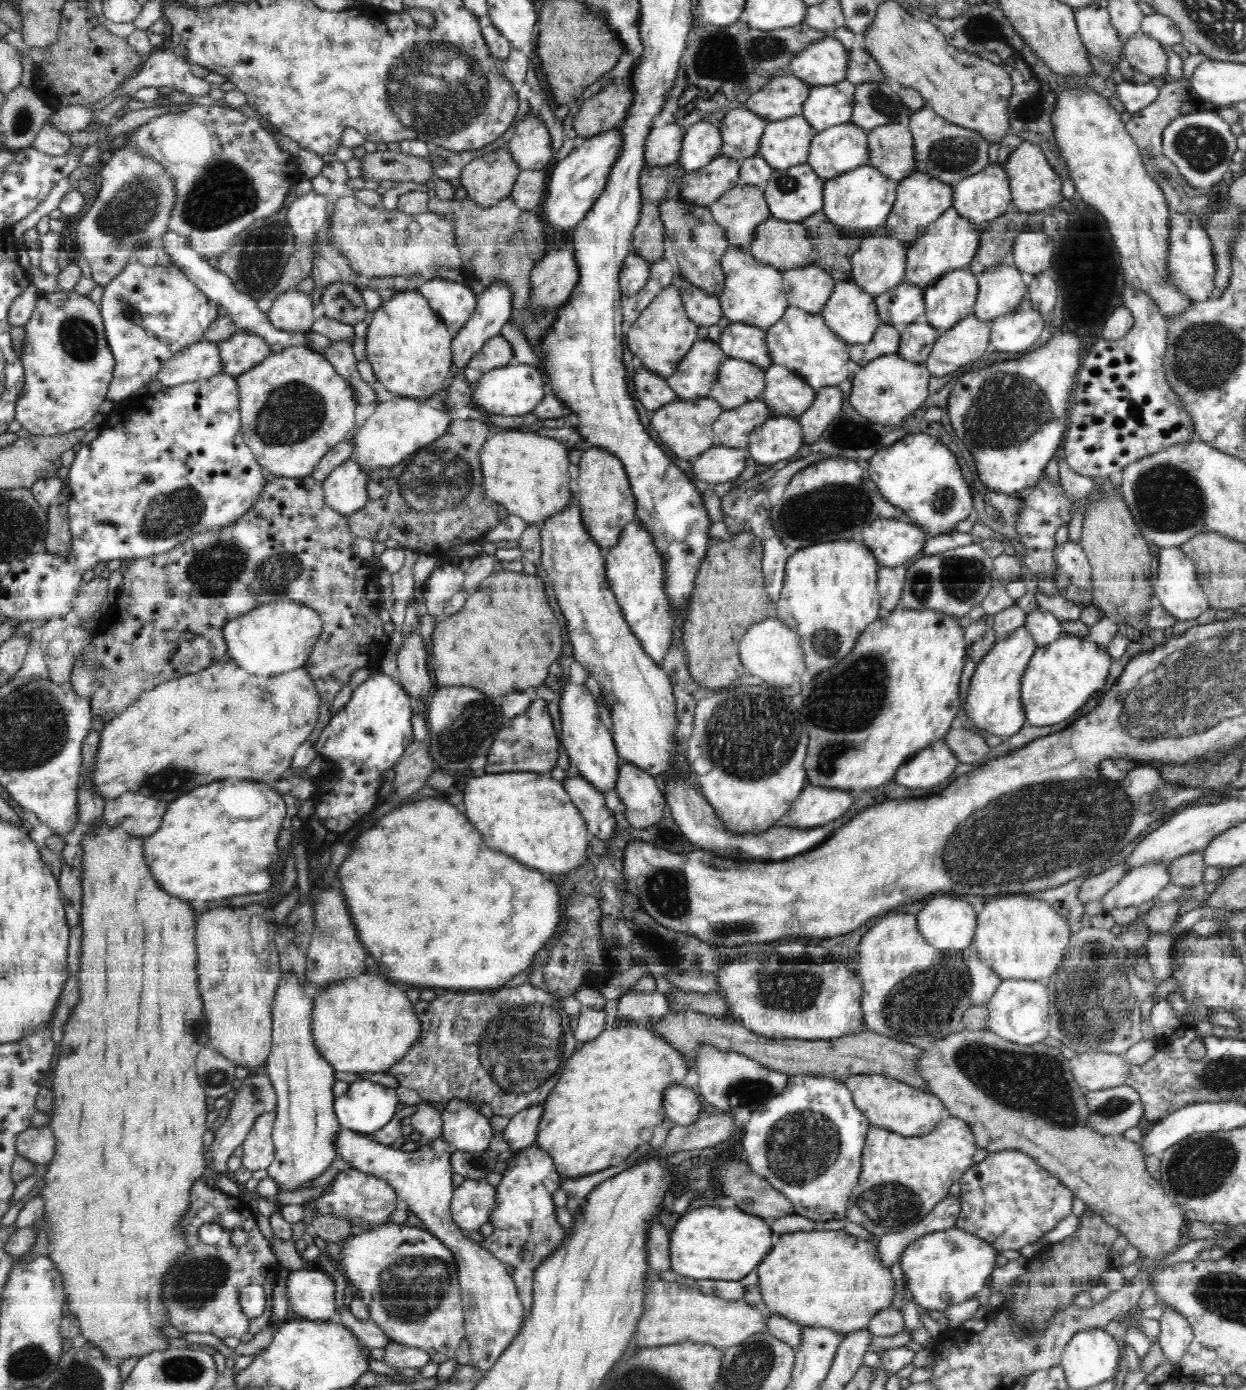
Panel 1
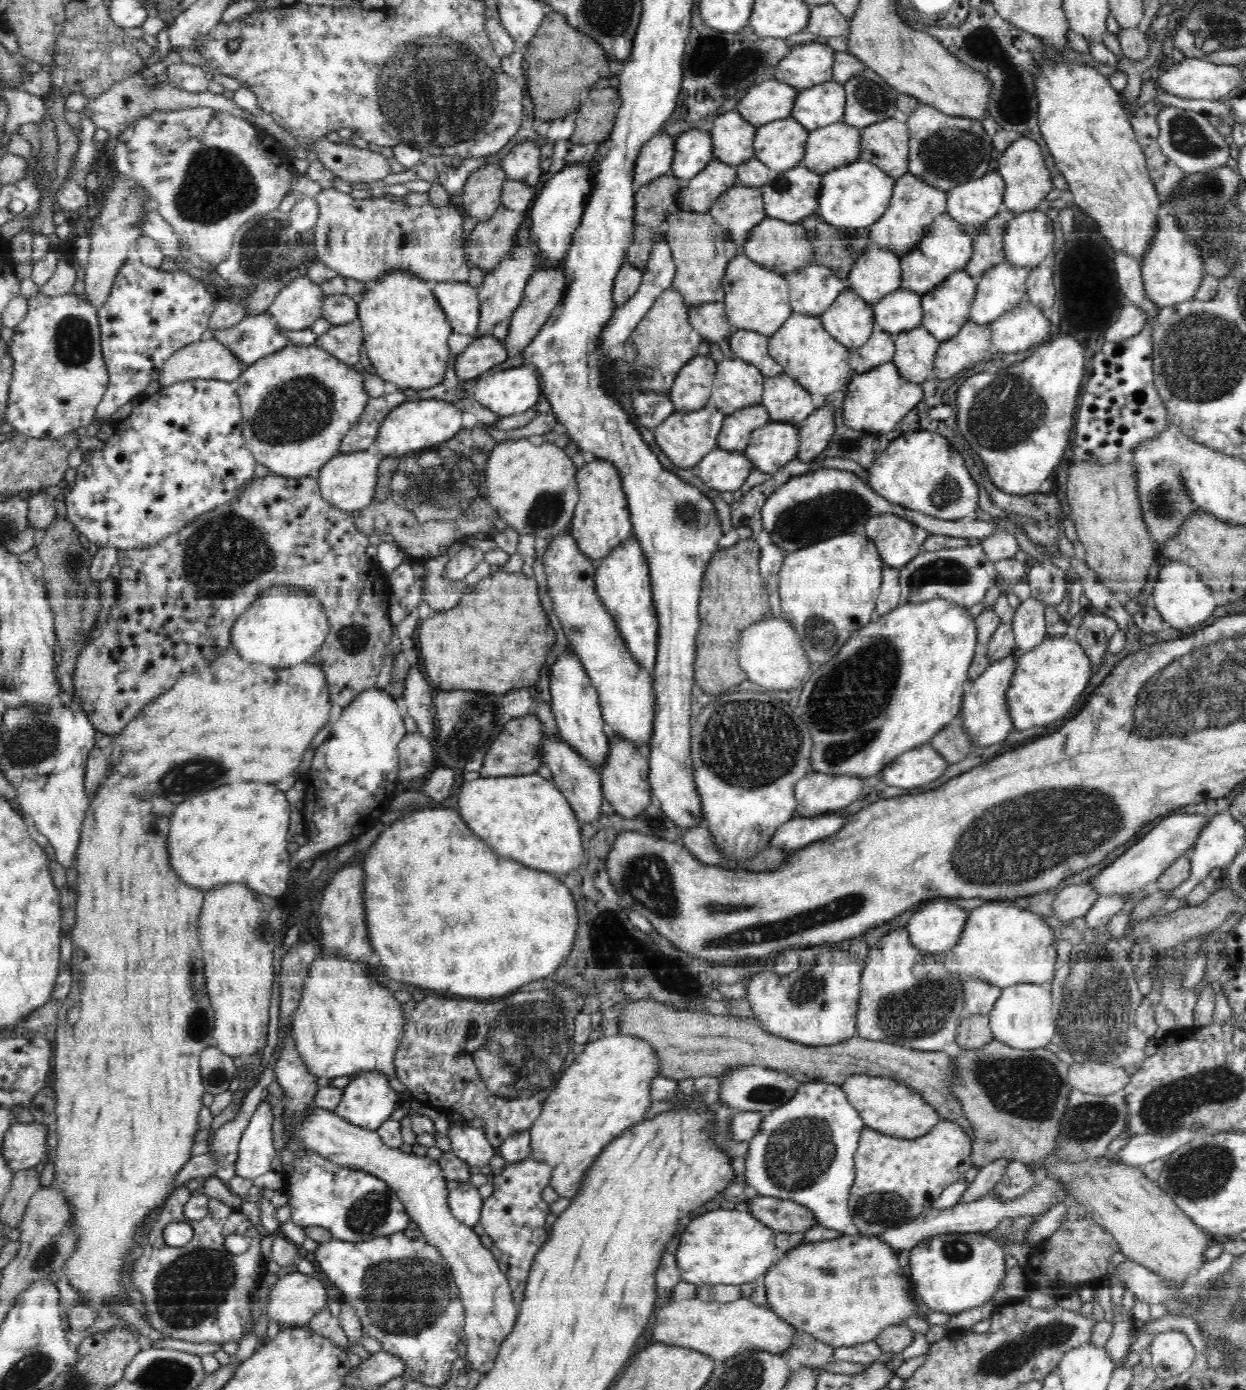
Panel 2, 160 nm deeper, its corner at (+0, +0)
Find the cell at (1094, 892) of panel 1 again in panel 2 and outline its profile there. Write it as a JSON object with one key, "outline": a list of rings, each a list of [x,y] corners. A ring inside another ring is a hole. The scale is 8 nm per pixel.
{"outline":[[[1089,882],[1067,885],[1052,902],[1052,916],[1069,924],[1073,918],[1084,916],[1098,898]]]}

